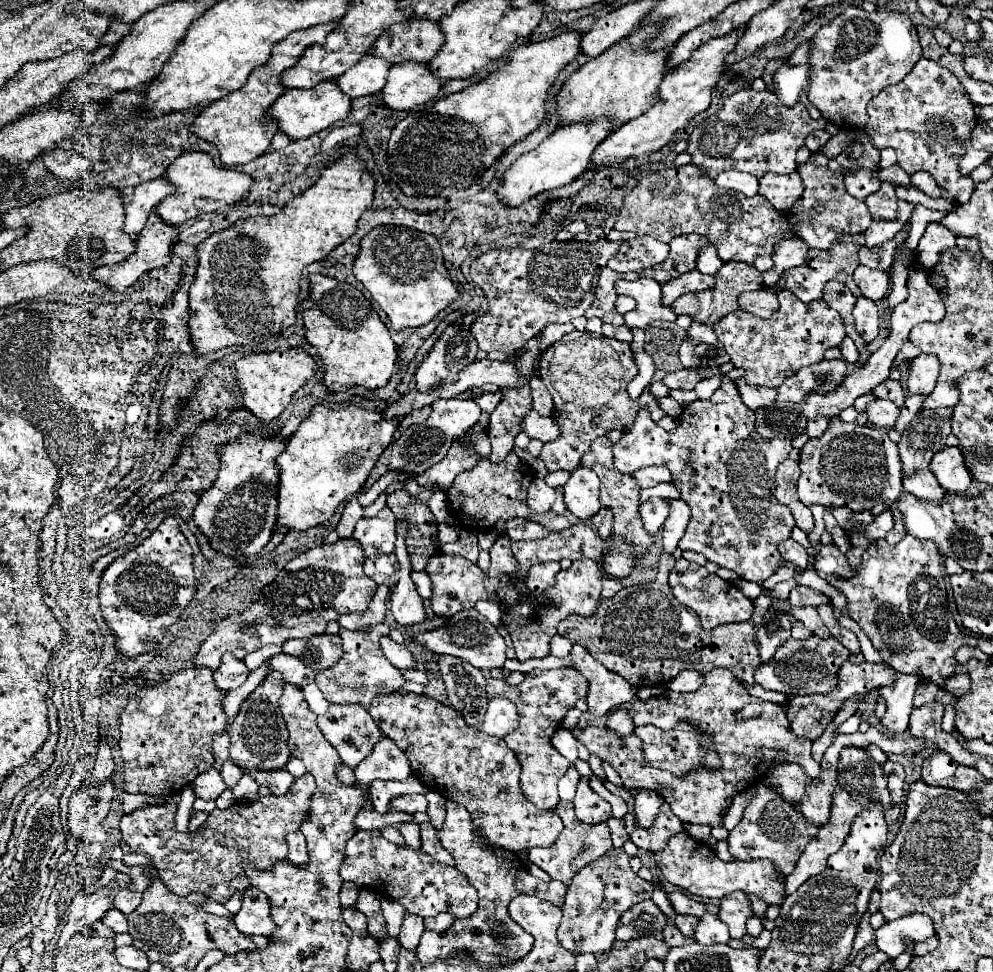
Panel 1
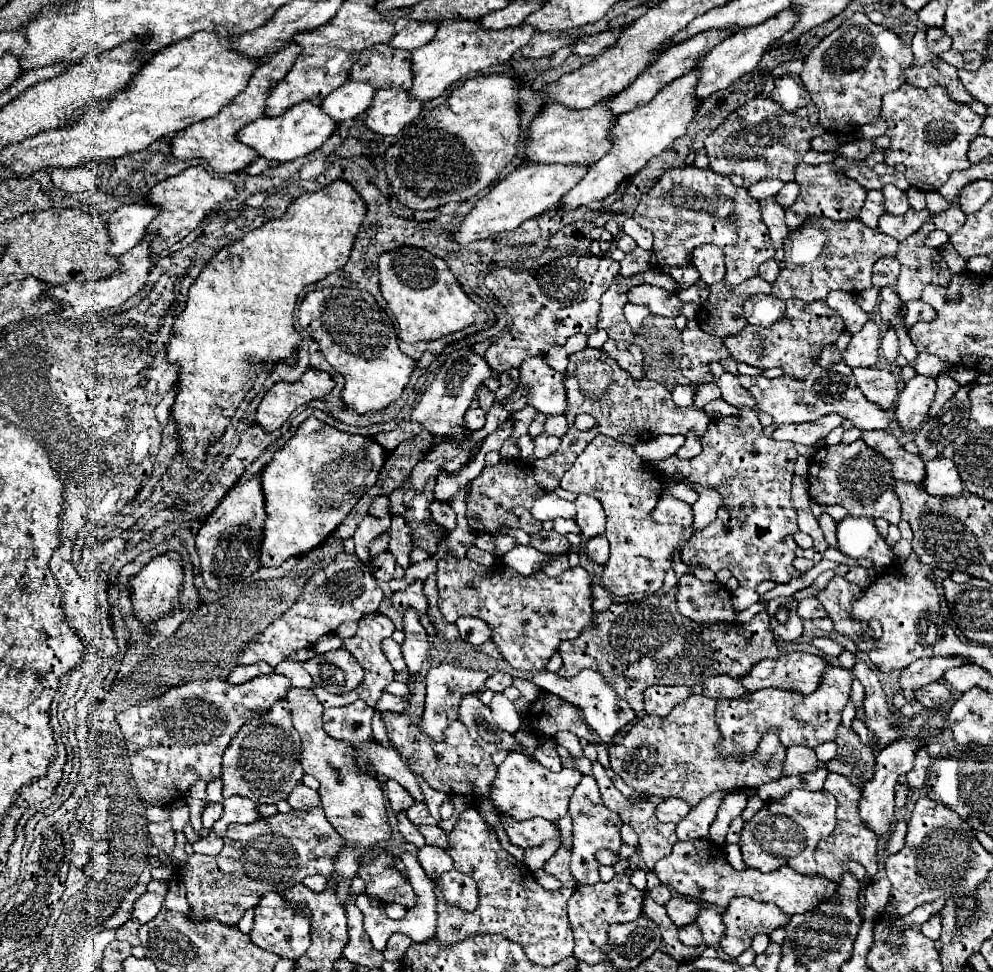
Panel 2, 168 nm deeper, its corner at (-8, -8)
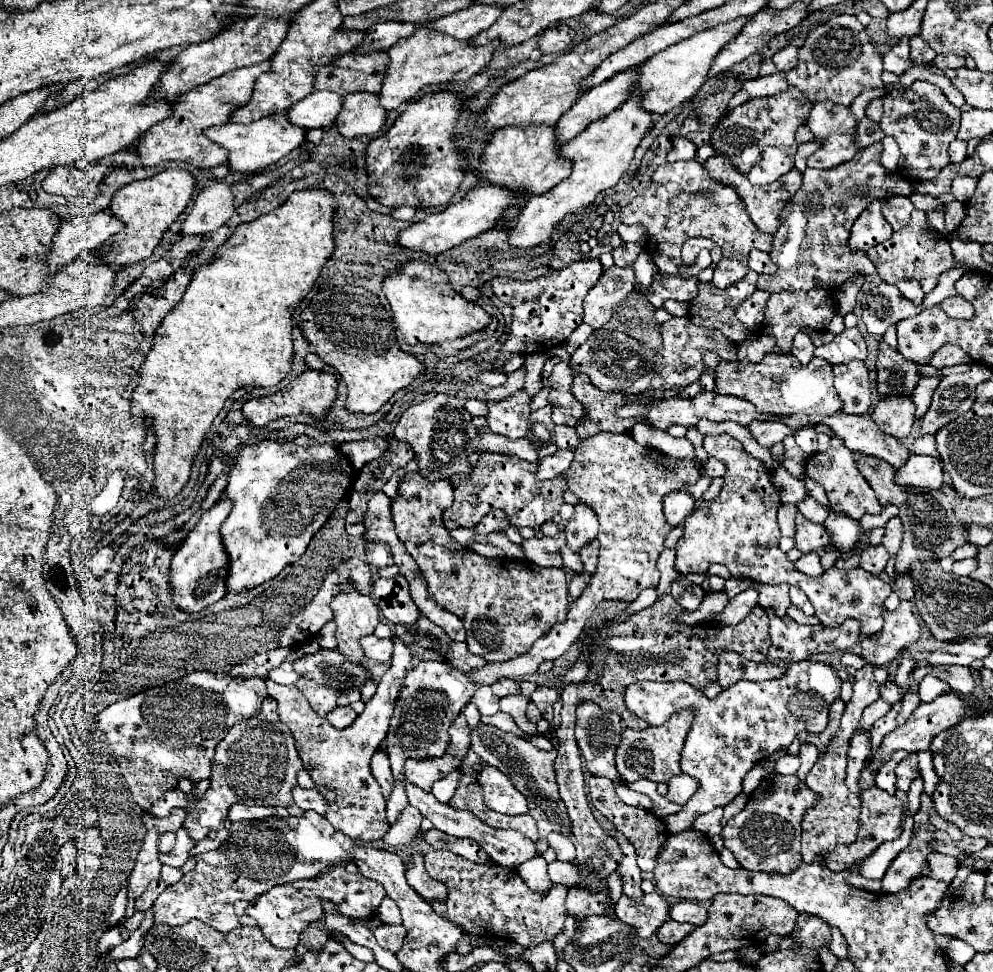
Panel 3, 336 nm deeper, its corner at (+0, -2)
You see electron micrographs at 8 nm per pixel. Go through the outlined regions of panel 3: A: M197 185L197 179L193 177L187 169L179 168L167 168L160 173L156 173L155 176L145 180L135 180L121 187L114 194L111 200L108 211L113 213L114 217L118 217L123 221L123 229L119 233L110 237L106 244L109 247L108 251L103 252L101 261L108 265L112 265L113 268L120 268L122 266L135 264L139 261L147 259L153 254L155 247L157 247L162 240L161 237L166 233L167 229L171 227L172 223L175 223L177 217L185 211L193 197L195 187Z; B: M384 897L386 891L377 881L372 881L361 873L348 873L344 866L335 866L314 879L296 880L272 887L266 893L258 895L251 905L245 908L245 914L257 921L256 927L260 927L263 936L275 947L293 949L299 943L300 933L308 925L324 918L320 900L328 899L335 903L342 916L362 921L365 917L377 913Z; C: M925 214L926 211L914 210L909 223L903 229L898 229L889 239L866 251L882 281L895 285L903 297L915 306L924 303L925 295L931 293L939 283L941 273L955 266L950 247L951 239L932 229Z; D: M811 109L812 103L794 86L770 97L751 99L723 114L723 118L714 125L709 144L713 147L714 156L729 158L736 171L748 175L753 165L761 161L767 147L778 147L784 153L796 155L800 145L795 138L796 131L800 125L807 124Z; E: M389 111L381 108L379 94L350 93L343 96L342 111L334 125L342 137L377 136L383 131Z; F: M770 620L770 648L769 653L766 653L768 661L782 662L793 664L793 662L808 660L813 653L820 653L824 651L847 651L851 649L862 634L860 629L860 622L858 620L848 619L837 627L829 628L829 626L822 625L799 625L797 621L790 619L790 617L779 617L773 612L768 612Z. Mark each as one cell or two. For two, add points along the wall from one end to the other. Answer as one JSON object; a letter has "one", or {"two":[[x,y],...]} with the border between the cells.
{"A":"one","B":"one","C":{"two":[[895,285],[901,280],[913,279],[925,294]]},"D":"one","E":"one","F":"one"}

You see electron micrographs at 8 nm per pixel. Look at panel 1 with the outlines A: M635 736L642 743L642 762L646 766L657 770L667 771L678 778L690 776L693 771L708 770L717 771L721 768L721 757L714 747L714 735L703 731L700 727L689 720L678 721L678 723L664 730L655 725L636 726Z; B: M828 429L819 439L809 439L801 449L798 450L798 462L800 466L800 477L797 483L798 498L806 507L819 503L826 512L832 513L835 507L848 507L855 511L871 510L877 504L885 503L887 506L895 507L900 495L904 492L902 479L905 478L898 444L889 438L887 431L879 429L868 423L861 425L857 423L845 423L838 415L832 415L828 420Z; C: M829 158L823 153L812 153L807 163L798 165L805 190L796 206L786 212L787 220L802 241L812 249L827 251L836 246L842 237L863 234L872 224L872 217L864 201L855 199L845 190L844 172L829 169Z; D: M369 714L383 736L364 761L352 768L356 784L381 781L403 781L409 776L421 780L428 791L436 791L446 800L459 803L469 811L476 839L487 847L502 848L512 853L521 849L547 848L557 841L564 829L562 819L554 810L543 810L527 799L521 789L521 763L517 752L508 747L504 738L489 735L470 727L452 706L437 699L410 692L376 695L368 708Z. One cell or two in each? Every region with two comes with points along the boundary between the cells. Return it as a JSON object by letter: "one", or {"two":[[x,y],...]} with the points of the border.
{"A":"one","B":"one","C":"one","D":{"two":[[383,736],[388,736],[404,752],[409,763],[411,775]]}}

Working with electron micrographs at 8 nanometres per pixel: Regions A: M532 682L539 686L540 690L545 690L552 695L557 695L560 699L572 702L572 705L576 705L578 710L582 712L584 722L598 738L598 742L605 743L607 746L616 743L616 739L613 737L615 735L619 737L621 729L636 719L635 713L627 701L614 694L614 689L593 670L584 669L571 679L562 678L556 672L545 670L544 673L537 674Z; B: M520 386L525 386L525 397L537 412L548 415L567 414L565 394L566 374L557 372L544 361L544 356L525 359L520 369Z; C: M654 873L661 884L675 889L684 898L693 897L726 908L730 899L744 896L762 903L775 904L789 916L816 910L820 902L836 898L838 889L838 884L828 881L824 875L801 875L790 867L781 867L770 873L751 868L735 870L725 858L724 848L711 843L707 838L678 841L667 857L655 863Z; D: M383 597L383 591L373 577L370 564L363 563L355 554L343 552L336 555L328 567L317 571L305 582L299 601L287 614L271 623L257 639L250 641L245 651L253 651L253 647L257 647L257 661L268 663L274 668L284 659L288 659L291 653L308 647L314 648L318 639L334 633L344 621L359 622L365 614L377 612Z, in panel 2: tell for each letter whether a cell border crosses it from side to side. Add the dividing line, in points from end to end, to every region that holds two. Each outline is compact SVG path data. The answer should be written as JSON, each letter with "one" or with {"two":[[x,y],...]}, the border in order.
{"A":"one","B":"one","C":"one","D":"one"}

